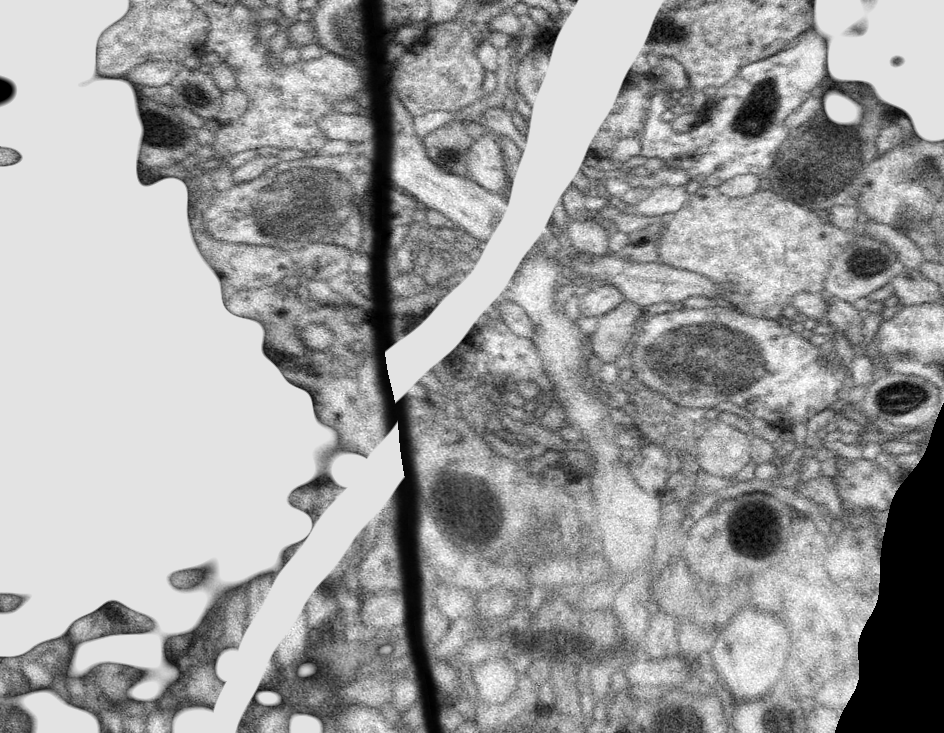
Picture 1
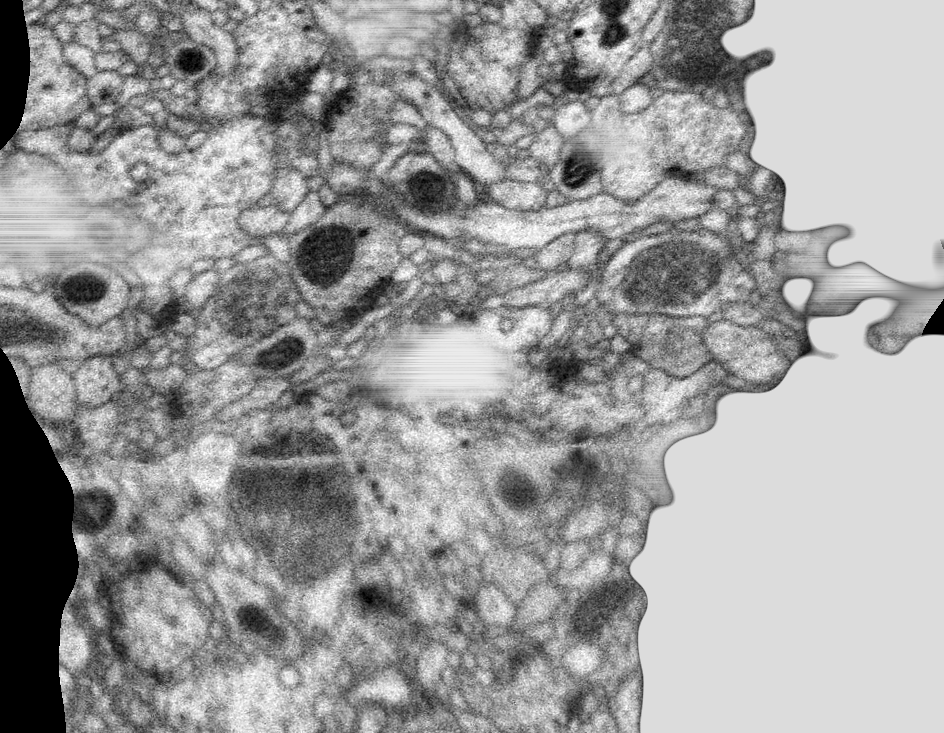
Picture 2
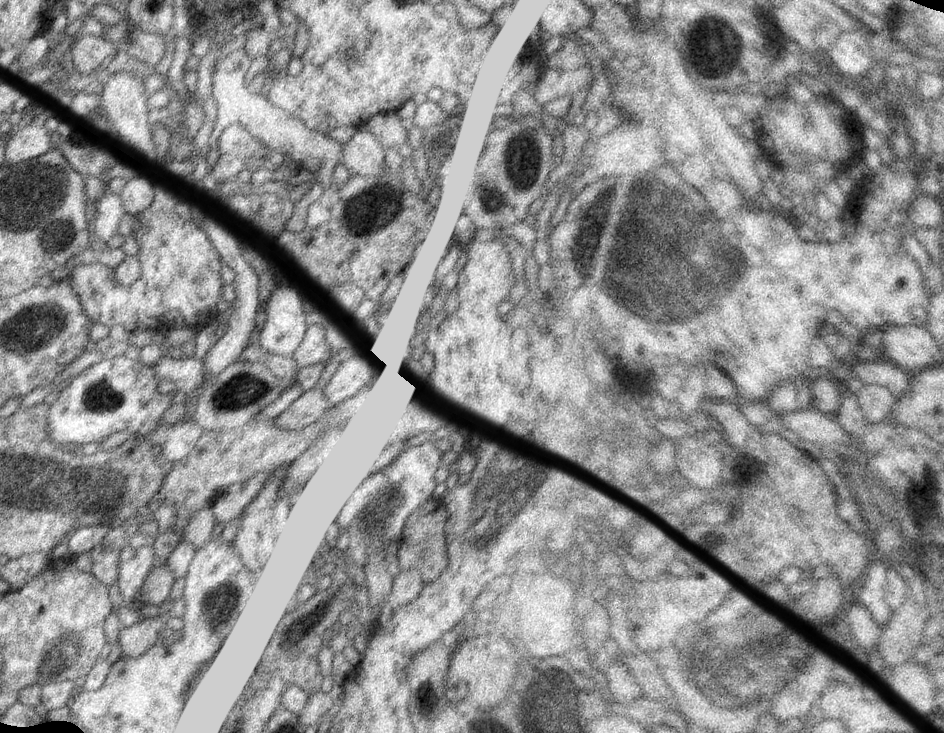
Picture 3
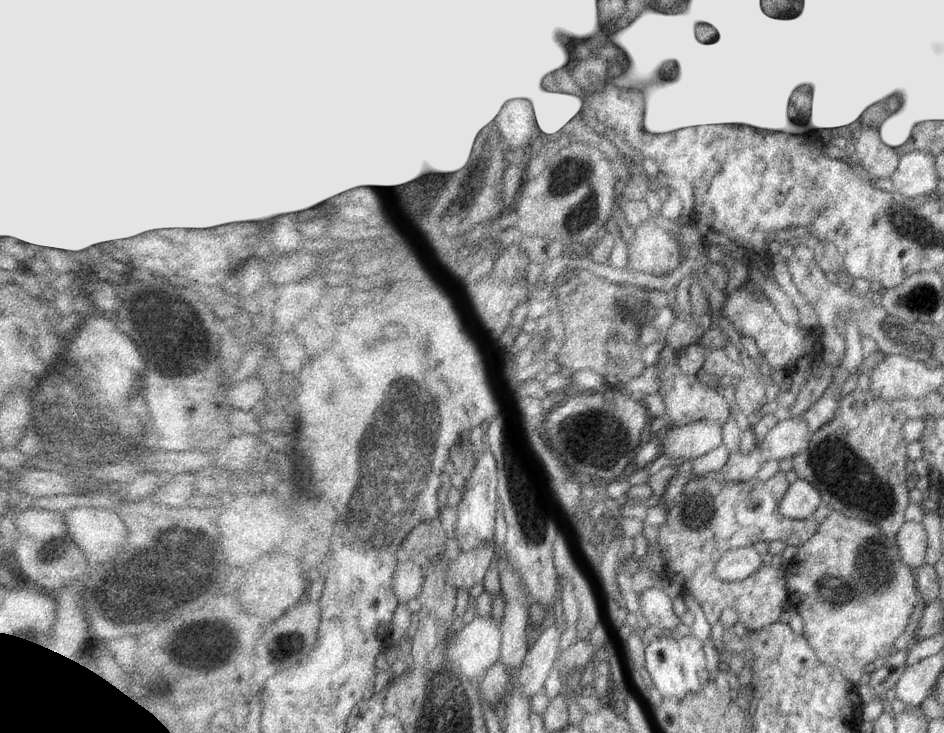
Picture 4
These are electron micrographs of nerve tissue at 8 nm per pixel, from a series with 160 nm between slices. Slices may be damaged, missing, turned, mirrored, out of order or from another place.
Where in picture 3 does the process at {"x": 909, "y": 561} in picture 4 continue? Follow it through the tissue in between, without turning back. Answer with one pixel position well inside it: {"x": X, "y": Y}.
{"x": 30, "y": 141}

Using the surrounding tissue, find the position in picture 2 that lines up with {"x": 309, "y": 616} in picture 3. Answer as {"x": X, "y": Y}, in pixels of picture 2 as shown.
{"x": 764, "y": 248}

